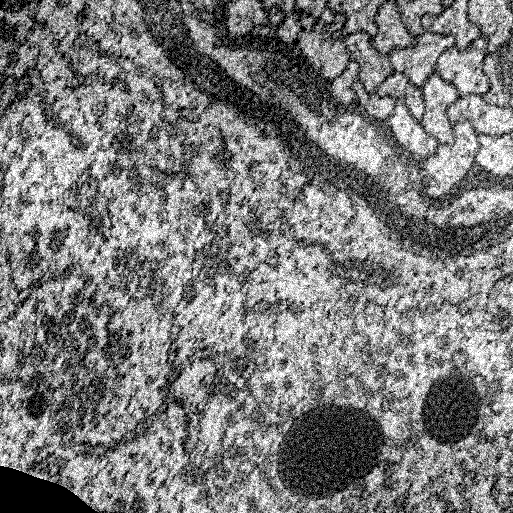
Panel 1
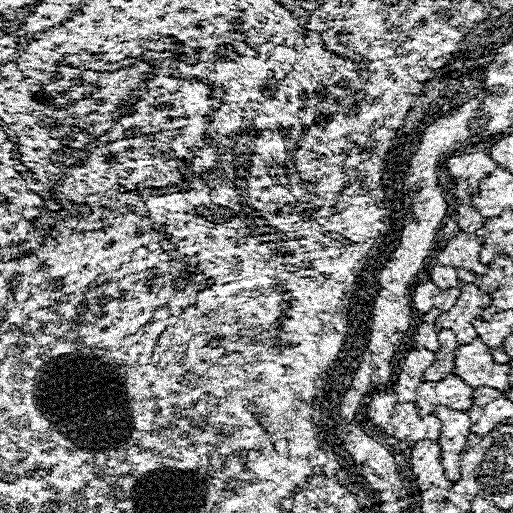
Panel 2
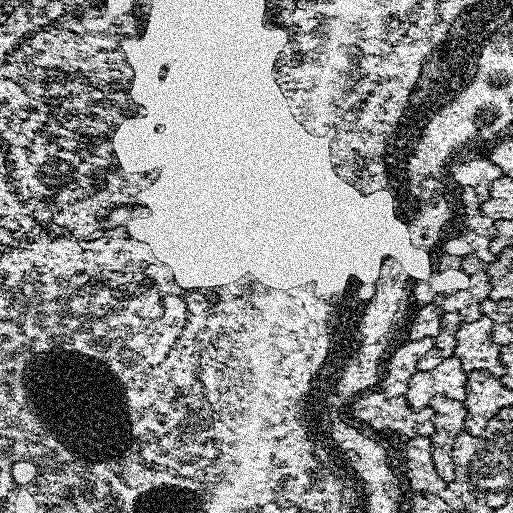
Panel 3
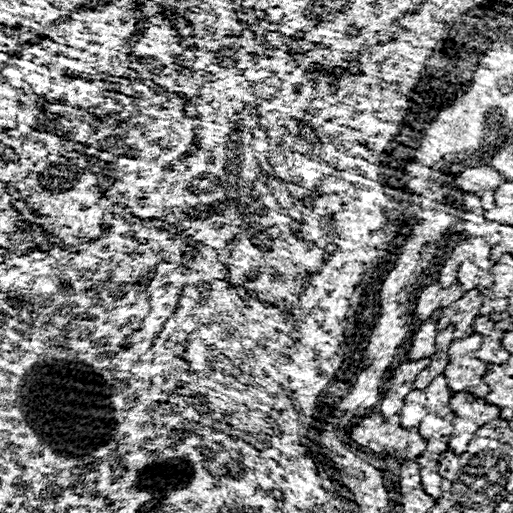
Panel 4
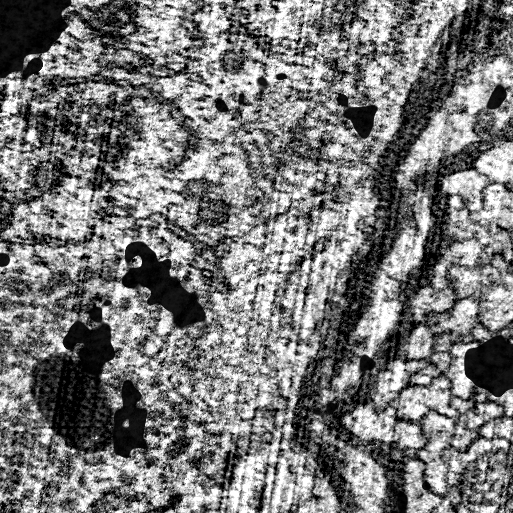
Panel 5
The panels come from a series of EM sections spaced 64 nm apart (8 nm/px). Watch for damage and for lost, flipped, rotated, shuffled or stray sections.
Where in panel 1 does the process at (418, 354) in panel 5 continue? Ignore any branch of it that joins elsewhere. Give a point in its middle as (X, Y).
(380, 108)

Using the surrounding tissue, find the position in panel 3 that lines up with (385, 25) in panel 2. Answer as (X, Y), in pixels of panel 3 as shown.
(382, 10)

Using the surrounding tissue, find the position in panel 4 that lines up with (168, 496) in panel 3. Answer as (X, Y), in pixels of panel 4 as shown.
(165, 463)

